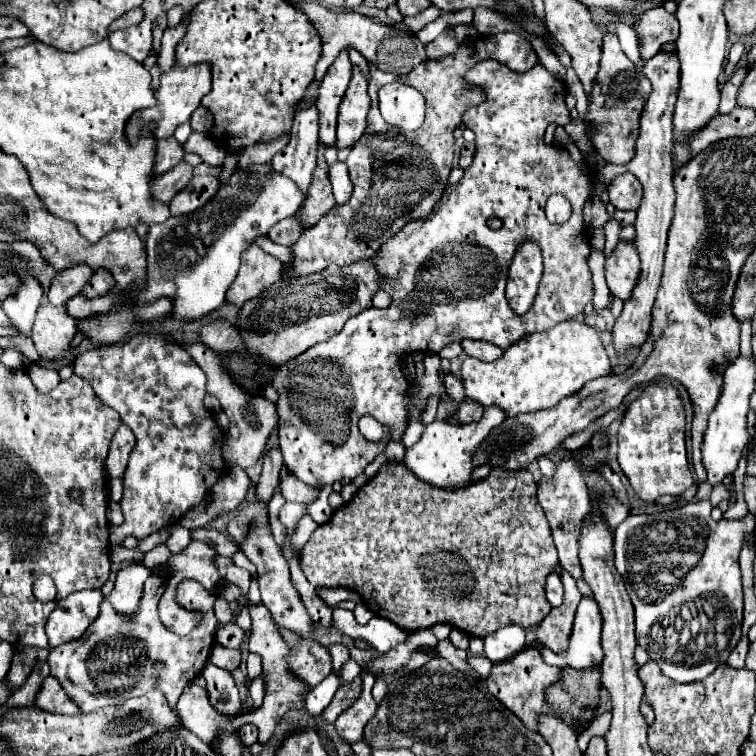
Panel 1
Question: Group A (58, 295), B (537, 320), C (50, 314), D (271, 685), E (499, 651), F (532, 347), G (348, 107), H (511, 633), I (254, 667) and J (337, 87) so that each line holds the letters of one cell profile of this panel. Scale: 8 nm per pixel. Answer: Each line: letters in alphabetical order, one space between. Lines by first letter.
A
B
C
D
E H
F
G
I
J

